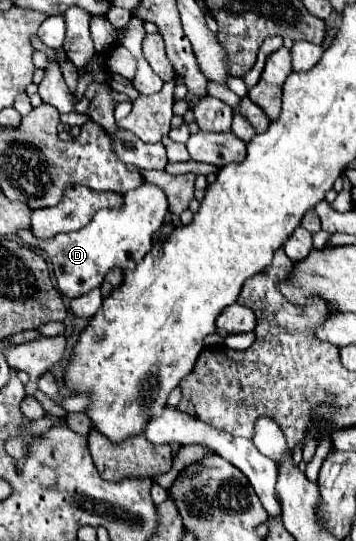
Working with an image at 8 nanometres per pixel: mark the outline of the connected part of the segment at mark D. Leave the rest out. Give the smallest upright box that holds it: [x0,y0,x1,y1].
[17,183,167,299]

